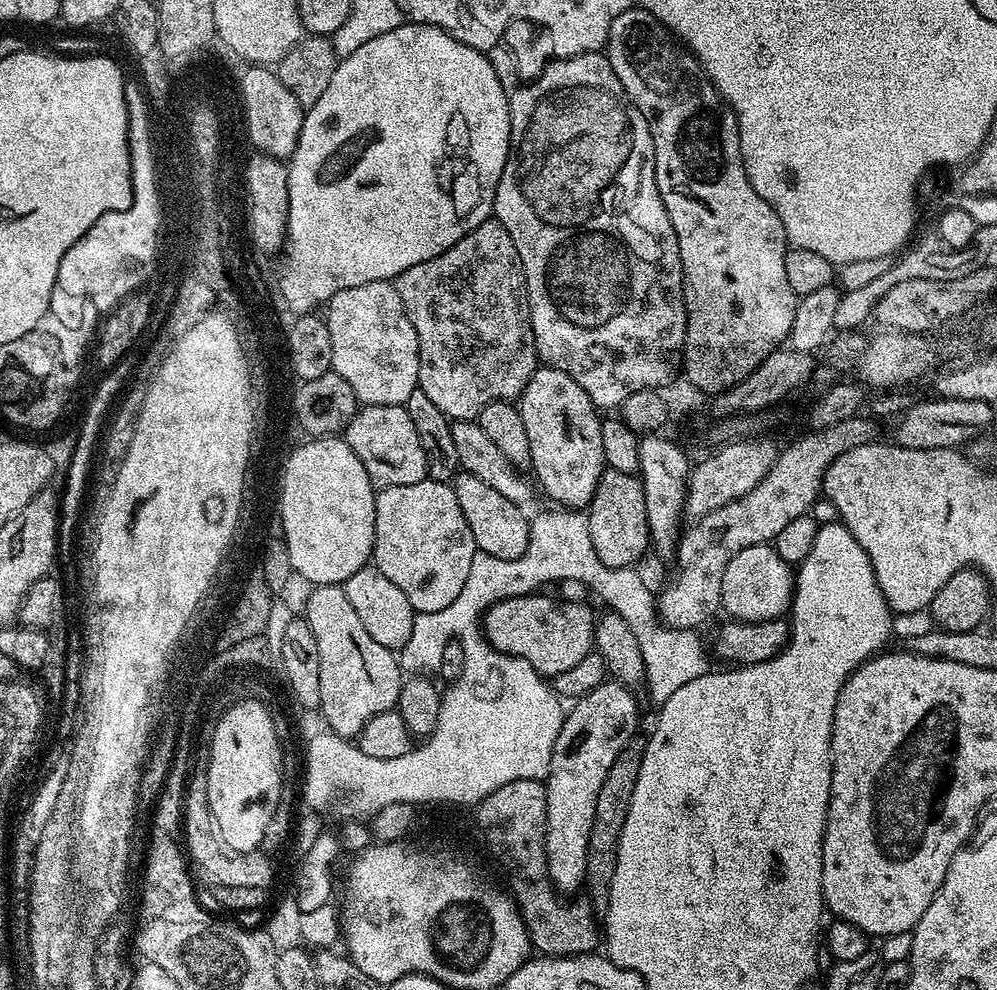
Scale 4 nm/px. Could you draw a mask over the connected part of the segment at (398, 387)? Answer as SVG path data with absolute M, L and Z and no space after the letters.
M379 280L338 290L338 294L327 300L327 308L332 371L350 382L350 390L354 390L361 405L404 405L418 386L420 343L414 326L410 326L410 318L406 318L395 283Z

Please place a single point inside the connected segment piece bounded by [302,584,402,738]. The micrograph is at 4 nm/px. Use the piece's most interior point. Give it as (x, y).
(358, 679)

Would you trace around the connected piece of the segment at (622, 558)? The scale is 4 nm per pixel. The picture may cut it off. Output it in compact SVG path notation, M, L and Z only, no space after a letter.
M605 467L598 486L592 495L592 502L586 509L588 518L588 529L590 530L590 542L594 542L594 550L598 558L611 568L630 568L644 556L644 551L650 548L650 537L648 535L648 523L646 522L646 494L640 481L639 475L631 476L624 474L622 470L614 470Z

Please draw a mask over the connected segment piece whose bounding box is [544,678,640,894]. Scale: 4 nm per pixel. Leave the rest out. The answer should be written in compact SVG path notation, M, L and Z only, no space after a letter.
M605 679L590 694L575 701L567 709L562 730L554 742L550 770L544 784L546 794L546 826L544 849L548 877L561 894L576 894L584 888L584 875L590 846L590 829L594 826L594 806L598 806L598 790L606 770L614 766L614 758L637 735L640 708L631 687L618 680Z

